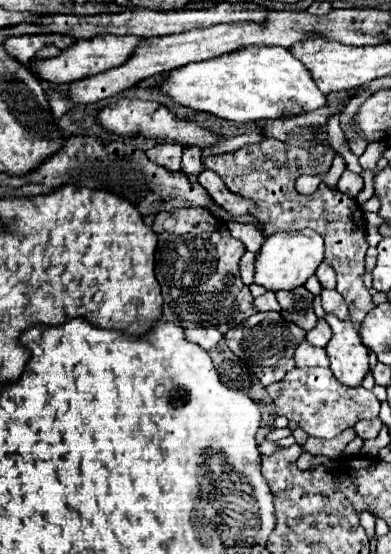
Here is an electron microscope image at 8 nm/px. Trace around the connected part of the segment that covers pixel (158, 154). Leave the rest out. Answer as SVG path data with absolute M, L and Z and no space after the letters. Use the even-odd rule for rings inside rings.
M158 144L146 153L150 161L166 167L168 171L180 171L183 147L181 145Z

